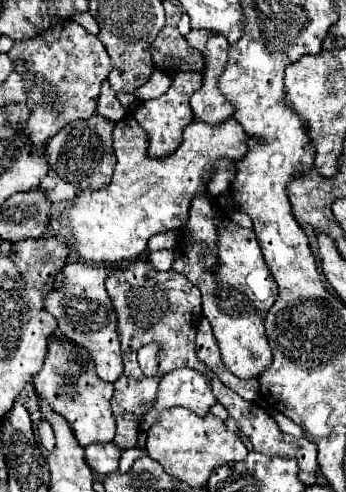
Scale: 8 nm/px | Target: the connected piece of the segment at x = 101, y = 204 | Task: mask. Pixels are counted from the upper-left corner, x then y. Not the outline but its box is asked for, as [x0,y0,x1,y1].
[59,115,247,265]

